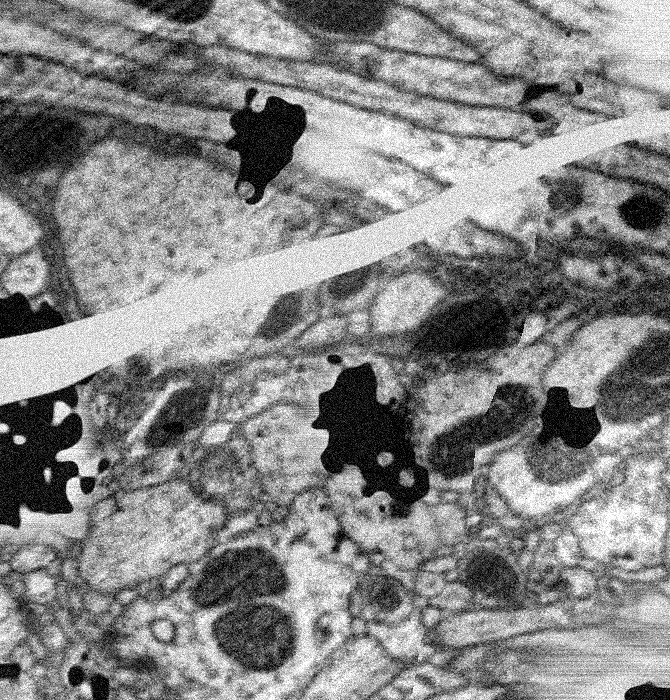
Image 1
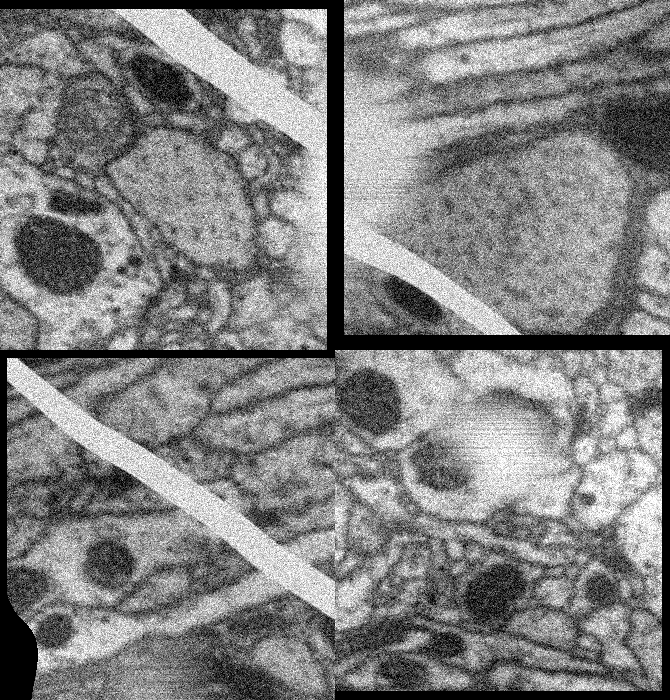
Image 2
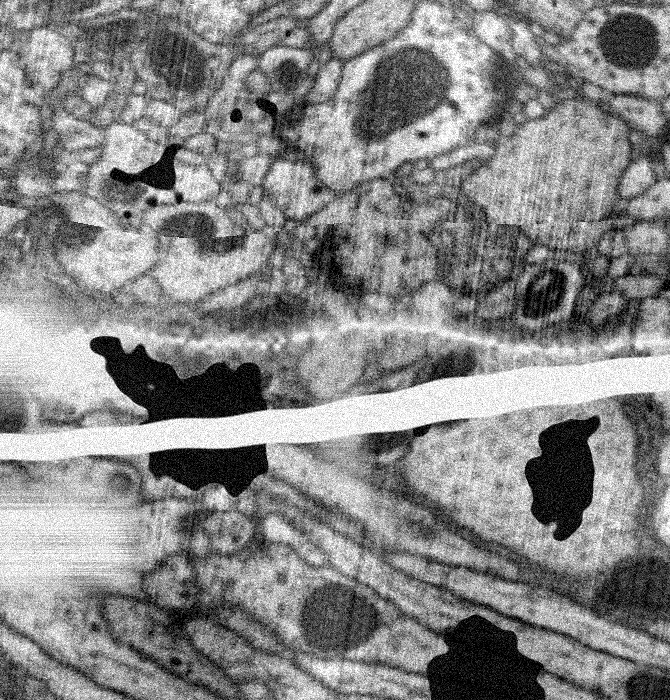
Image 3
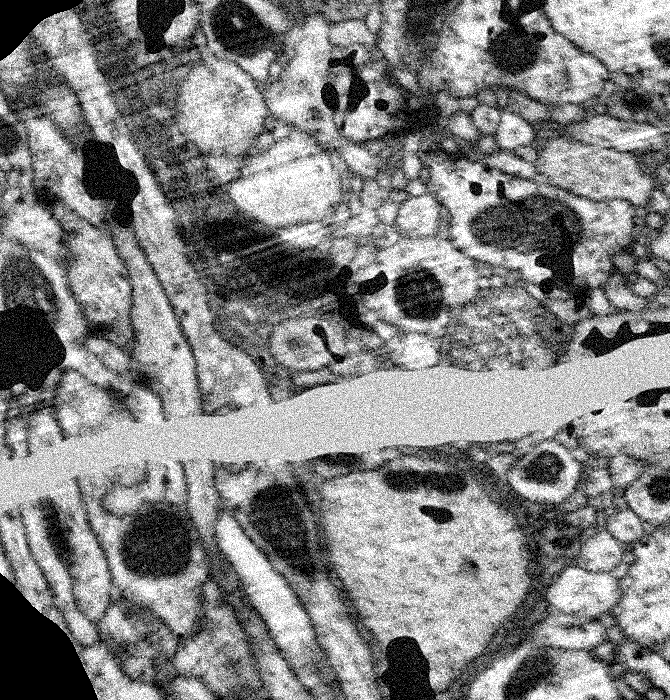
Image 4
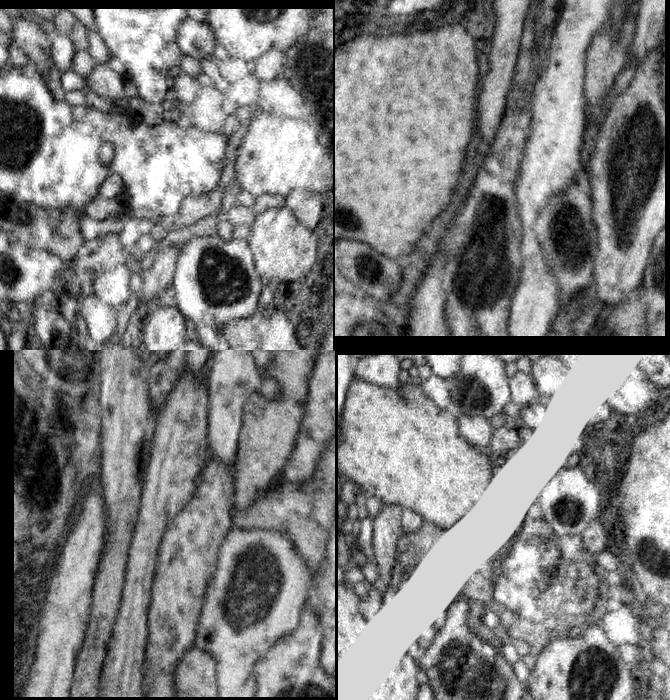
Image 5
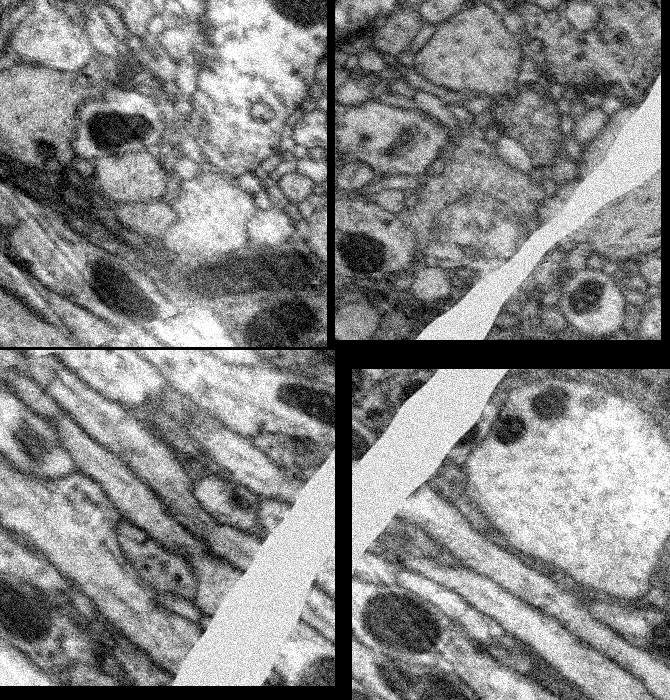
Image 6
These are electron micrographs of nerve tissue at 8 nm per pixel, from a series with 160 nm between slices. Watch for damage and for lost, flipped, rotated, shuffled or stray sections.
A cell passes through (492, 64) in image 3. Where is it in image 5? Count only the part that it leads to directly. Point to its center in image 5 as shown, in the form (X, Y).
(479, 696)

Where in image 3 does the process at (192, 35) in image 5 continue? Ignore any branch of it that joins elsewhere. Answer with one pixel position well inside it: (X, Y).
(294, 188)

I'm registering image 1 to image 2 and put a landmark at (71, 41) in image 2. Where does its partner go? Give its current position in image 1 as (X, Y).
(240, 390)

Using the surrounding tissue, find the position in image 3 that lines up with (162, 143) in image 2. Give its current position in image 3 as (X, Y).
(541, 244)

